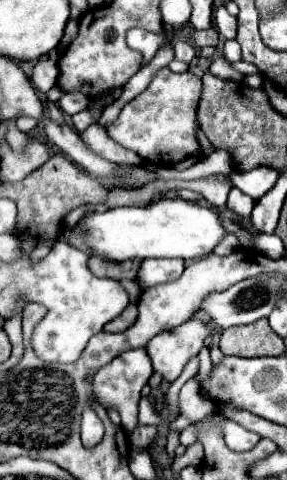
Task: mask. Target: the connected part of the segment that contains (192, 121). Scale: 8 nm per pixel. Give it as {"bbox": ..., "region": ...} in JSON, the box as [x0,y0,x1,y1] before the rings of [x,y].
{"bbox":[107,67,201,167],"region":[[[163,67],[153,75],[149,87],[121,109],[119,117],[107,127],[107,135],[125,149],[139,151],[143,161],[159,167],[175,167],[199,151],[197,101],[201,90],[201,78],[193,73],[173,73],[169,67]]]}

